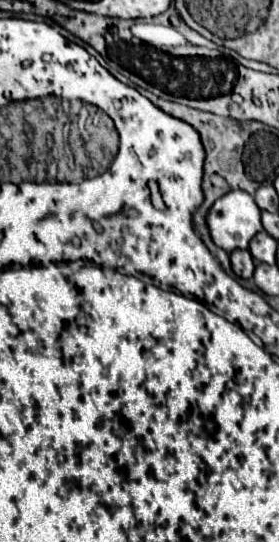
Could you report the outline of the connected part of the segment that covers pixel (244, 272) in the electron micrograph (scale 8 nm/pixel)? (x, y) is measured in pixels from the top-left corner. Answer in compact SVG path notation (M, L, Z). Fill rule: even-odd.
M234 249L230 253L230 261L232 261L232 269L238 277L242 279L250 279L254 273L254 259L250 255L250 251L244 249Z

